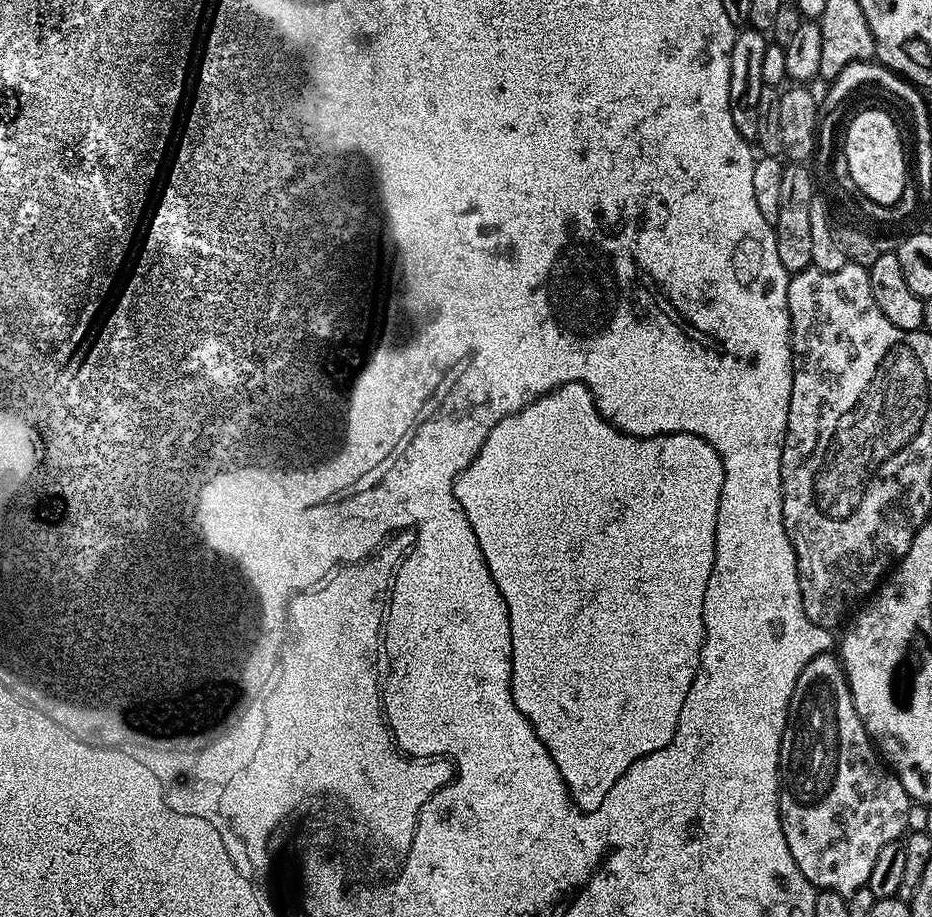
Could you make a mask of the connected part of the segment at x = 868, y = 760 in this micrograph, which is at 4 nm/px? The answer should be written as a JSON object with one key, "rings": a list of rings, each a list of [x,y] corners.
{"rings":[[[825,650],[817,654],[813,660],[806,664],[806,670],[802,670],[793,683],[792,700],[786,706],[784,735],[778,740],[778,772],[782,777],[782,783],[778,788],[778,822],[784,831],[784,847],[790,850],[793,864],[798,866],[798,870],[808,879],[811,887],[817,890],[836,892],[845,898],[852,896],[854,890],[867,885],[870,870],[874,870],[874,858],[878,858],[882,846],[900,840],[905,835],[906,829],[909,827],[907,824],[910,801],[902,782],[878,755],[876,745],[873,744],[871,736],[864,729],[862,718],[858,718],[858,710],[854,706],[854,698],[850,694],[850,686],[844,673],[844,667],[840,664],[839,655],[833,654],[831,651]]]}

